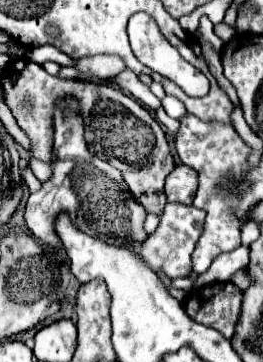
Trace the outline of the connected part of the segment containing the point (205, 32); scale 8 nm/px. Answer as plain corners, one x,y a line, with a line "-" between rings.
200,17
198,33
200,33
200,37
202,37
202,39
210,41
210,43
212,43
212,47
214,47
216,51
220,51
220,49
222,49
222,41
214,35
214,29
212,29
212,23
210,23
210,19
208,19
208,17

